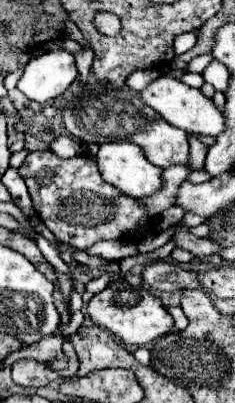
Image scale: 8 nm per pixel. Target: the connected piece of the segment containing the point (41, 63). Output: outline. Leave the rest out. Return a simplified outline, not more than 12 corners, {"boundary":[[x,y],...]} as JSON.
{"boundary":[[74,54],[30,58],[16,88],[34,102],[64,94],[76,80]]}

